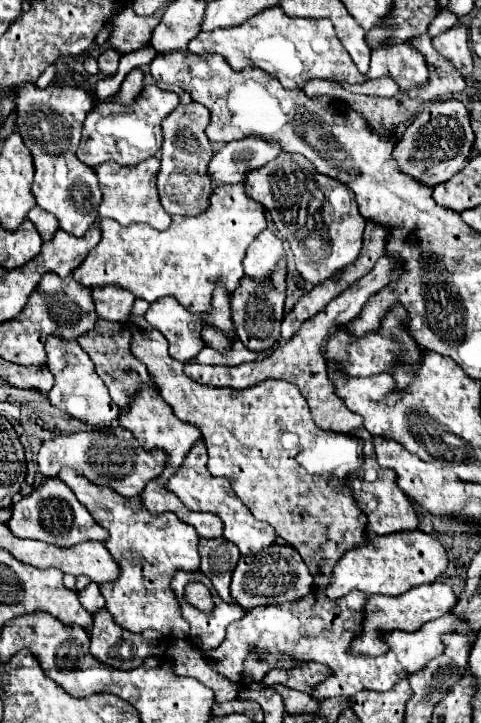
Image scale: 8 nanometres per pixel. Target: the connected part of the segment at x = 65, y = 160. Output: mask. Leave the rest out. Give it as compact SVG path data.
M28 83L28 87L20 87L16 93L18 133L30 149L36 167L32 193L38 205L58 219L60 229L76 237L84 235L98 219L96 209L102 199L96 173L76 157L76 147L82 137L82 123L90 111L92 99L88 99L80 87L48 85L46 89L38 89Z

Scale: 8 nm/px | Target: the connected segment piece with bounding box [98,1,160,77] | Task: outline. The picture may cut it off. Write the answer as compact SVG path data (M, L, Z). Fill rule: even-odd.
M114 1L114 5L116 7L108 19L110 37L106 45L110 47L104 49L102 55L98 57L100 73L106 77L112 77L116 73L116 67L122 55L148 47L152 29L160 23L158 15L148 15L148 17L136 15L130 1L126 5L120 5L118 1Z

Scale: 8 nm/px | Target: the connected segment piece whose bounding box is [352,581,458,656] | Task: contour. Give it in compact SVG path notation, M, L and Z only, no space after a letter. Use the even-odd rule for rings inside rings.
M430 583L424 587L414 587L412 591L406 591L400 597L386 597L386 595L372 595L366 603L366 615L368 619L364 619L364 635L360 639L356 639L352 643L352 653L356 655L382 655L388 650L388 646L382 641L382 633L384 631L392 631L392 629L402 629L402 631L418 631L424 623L438 619L440 615L446 615L448 611L452 611L452 607L456 605L456 593L452 591L450 585L446 583Z

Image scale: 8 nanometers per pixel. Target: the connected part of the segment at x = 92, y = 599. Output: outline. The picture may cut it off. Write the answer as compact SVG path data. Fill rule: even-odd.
M90 583L86 589L82 589L82 591L78 593L78 597L80 597L80 603L82 603L90 613L98 613L98 611L104 609L104 605L106 605L106 601L104 601L104 597L102 597L102 593L100 593L98 583Z

